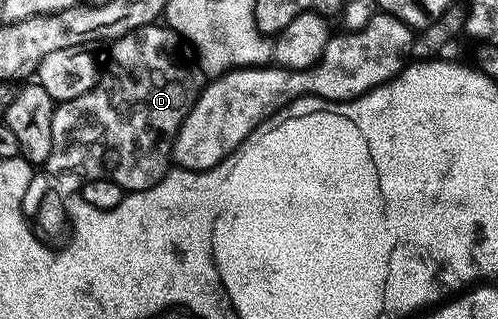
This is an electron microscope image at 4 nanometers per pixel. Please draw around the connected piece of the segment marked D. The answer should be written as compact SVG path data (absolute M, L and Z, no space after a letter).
M151 25L129 31L127 35L121 35L119 39L113 40L109 44L108 50L110 50L110 64L107 67L105 64L104 70L99 74L98 84L88 93L84 93L67 103L60 103L55 106L54 116L52 117L52 153L48 157L46 164L44 164L44 171L45 174L51 177L57 177L57 175L82 175L81 177L111 179L116 181L116 185L122 187L123 192L143 191L156 185L166 176L166 172L172 163L174 137L177 135L184 117L188 117L192 105L196 105L196 101L202 95L204 74L198 66L195 56L184 46L184 40L171 27L165 25Z

